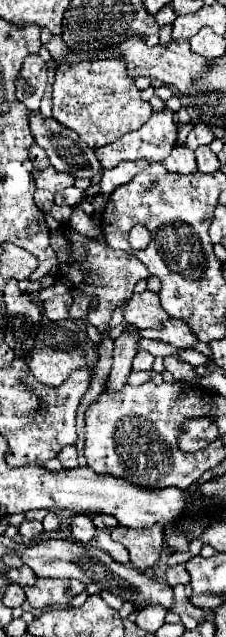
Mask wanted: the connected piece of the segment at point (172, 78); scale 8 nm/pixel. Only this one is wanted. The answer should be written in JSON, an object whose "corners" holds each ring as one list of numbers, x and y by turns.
{"corners":[[133,35,133,37,125,39,123,43,111,47,111,49,117,51,119,57,125,59,125,63,127,63,127,73,129,73,131,79,137,79,137,77,159,79,159,81,165,83,165,85,177,87,181,93,187,93,187,87,191,87,193,77,195,77,195,75,201,75,201,73,205,71,205,67,207,67,207,59,195,55,195,53,185,45,185,41,171,41,171,43,167,43,167,45,149,47,141,37]]}

